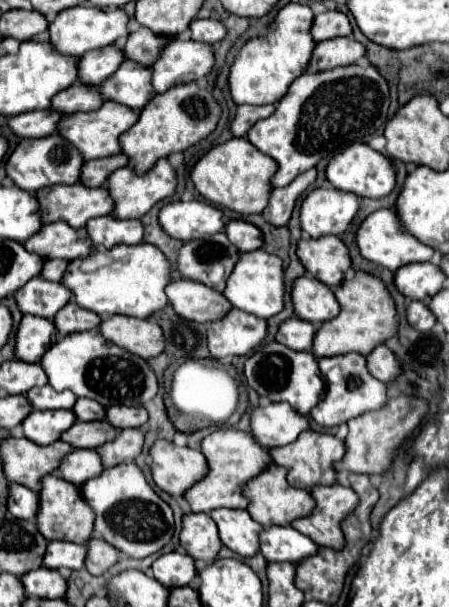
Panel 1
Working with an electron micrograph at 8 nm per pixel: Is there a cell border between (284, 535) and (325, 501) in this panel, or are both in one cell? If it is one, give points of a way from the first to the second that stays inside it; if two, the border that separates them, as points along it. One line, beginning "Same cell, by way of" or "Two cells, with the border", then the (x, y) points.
Two cells, with the border (292, 525), (296, 530), (298, 530), (298, 532), (301, 532), (302, 534), (304, 534), (304, 536), (308, 536), (308, 538), (311, 538), (319, 547)

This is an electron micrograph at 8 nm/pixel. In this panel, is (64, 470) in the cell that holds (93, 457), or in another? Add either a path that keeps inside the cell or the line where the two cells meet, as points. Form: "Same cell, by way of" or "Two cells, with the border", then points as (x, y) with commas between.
Same cell, by way of (75, 471)

